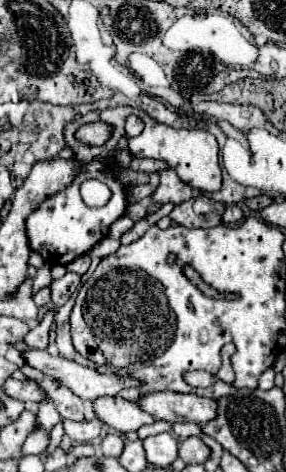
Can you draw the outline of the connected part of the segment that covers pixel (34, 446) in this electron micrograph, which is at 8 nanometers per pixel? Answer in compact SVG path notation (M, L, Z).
M36 428L24 442L22 446L22 454L28 456L28 454L42 454L48 446L48 434L44 428Z

